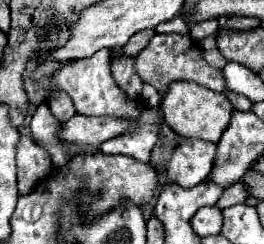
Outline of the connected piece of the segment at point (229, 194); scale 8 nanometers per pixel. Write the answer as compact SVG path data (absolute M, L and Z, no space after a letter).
M236 182L236 184L228 186L228 188L224 188L222 196L220 196L220 198L218 198L218 202L216 202L216 208L224 210L224 208L228 208L228 206L242 204L246 198L248 198L248 192L246 192L246 188L244 188L240 182Z

